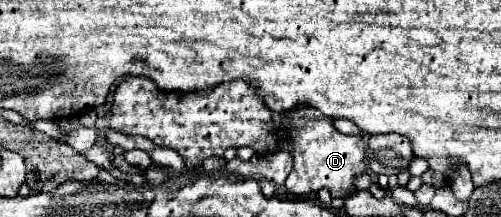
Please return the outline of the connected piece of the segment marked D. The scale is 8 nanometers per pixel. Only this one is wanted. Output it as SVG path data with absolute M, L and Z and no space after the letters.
M126 77L114 91L112 107L110 107L110 127L126 133L126 135L142 135L150 139L158 147L170 147L178 151L188 169L194 169L208 157L222 157L226 149L240 149L250 147L258 155L268 155L274 151L288 151L294 157L292 175L288 175L284 187L292 195L310 195L326 187L332 197L348 197L356 187L354 181L358 175L366 173L366 145L362 137L356 135L344 135L334 127L334 121L328 117L322 117L315 108L300 106L292 113L274 113L270 111L264 101L250 89L250 85L244 85L244 81L224 83L216 89L210 89L206 93L166 93L156 87L156 83L148 77Z

